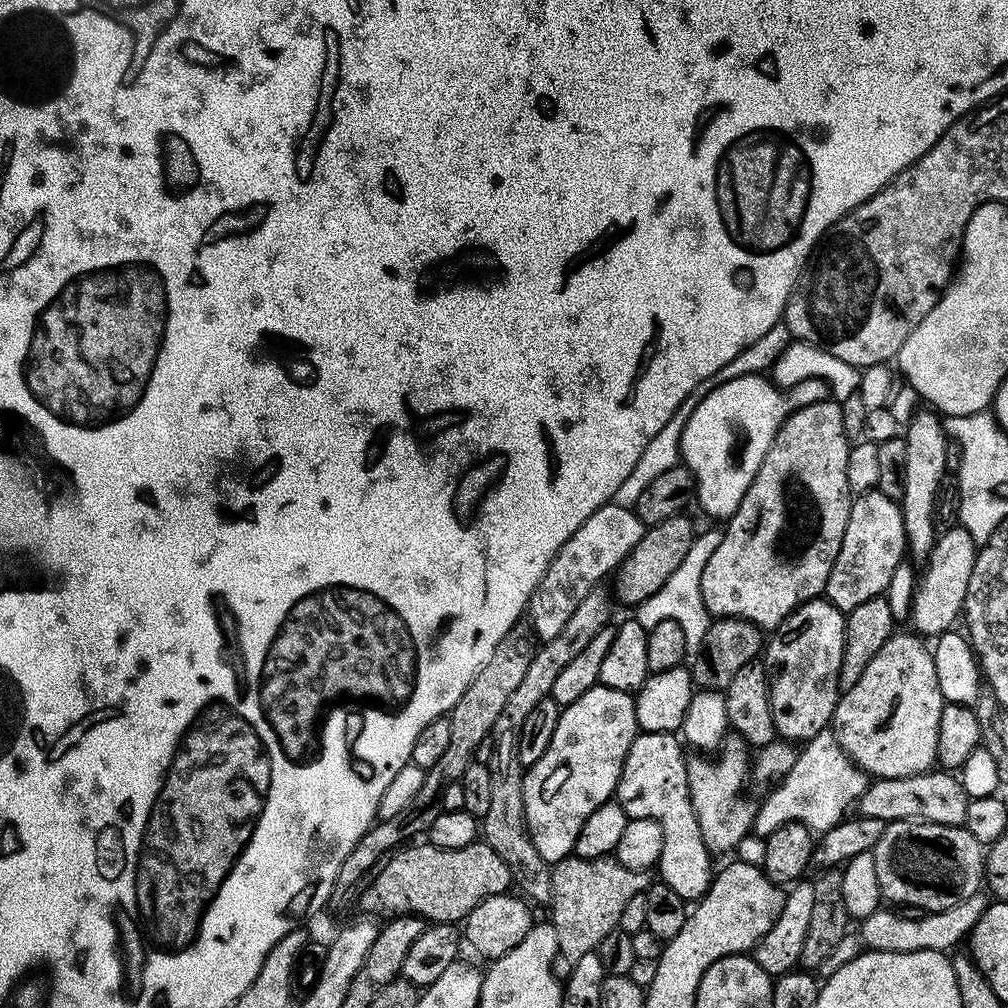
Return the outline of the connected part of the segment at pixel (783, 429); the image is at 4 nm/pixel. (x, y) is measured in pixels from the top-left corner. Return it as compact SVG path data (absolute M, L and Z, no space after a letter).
M831 398L802 406L785 418L738 510L727 517L728 528L723 529L724 537L718 542L718 550L710 554L706 570L702 570L700 589L709 617L729 616L748 620L761 630L775 630L799 604L824 596L834 558L838 558L838 550L842 550L842 534L846 534L850 503L846 482L849 447L850 439L843 430L842 410Z

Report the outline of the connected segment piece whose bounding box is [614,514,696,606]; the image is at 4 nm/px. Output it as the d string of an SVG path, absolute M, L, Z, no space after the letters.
M678 514L645 529L643 538L615 573L614 596L619 603L621 601L624 604L632 604L631 606L639 606L646 598L657 593L669 580L670 575L678 570L686 554L692 549L696 537L696 530L691 520L686 517L687 515Z

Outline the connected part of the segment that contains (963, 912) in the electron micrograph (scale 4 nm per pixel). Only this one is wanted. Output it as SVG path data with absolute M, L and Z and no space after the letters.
M981 891L975 892L970 898L966 898L962 903L948 907L946 910L929 912L921 919L907 919L900 916L899 911L884 912L877 910L863 917L859 921L858 935L865 949L873 953L882 952L917 952L918 950L930 950L937 954L948 954L959 941L960 943L967 937L973 926L977 924L978 918L982 916L989 906L989 899Z

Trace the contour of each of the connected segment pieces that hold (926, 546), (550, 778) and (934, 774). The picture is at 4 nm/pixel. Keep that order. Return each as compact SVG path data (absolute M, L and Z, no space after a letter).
M917 411L902 432L906 442L906 486L898 502L902 510L902 522L906 526L908 552L913 561L919 562L927 561L930 550L936 545L936 495L942 478L948 472L946 442L950 438L944 431L943 419L935 411L924 411L928 412Z
M598 682L590 690L586 690L582 698L561 707L558 726L554 726L554 738L550 738L546 754L542 754L542 758L538 758L538 762L534 762L534 766L524 774L524 809L528 833L538 854L542 854L547 864L557 864L559 860L573 855L578 834L586 818L590 818L590 814L594 814L598 806L615 797L626 754L637 734L636 701L622 690L607 688Z
M929 770L922 774L910 774L906 778L873 779L869 783L868 789L860 796L858 812L861 816L878 818L885 822L889 820L925 820L926 822L938 822L946 826L961 826L966 818L969 799L959 779L951 771Z

